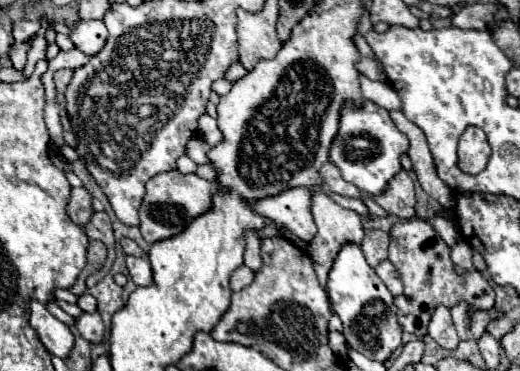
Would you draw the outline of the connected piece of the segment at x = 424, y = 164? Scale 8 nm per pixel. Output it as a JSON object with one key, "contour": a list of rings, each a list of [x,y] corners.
{"contour":[[[390,112],[390,118],[396,122],[398,130],[404,132],[408,138],[410,138],[410,150],[408,150],[408,156],[414,164],[414,172],[418,176],[418,182],[420,186],[424,188],[426,194],[430,194],[432,198],[436,198],[442,208],[446,210],[454,210],[456,206],[456,192],[450,190],[436,174],[436,166],[434,166],[434,158],[428,150],[428,142],[426,142],[426,136],[422,130],[416,128],[416,124],[412,124],[410,120],[402,118],[400,112]]]}

